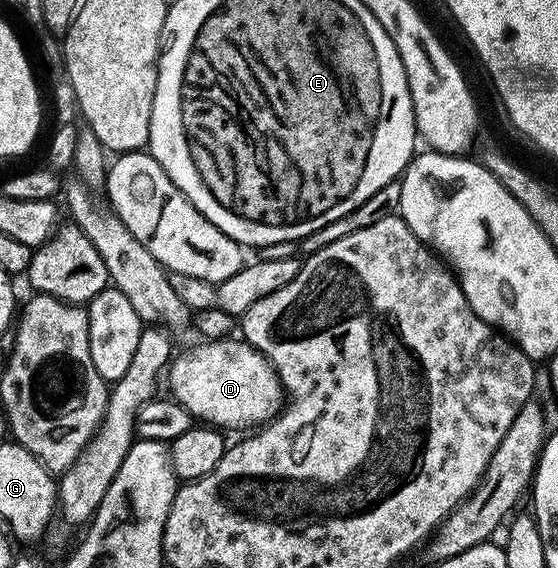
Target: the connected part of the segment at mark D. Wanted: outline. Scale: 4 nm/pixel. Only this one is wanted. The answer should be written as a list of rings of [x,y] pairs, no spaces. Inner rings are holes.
[[[229,336],[217,342],[204,340],[199,344],[201,346],[185,354],[177,353],[166,371],[171,397],[182,403],[193,419],[225,431],[247,431],[263,427],[280,413],[286,402],[280,378],[275,368],[250,343]]]

